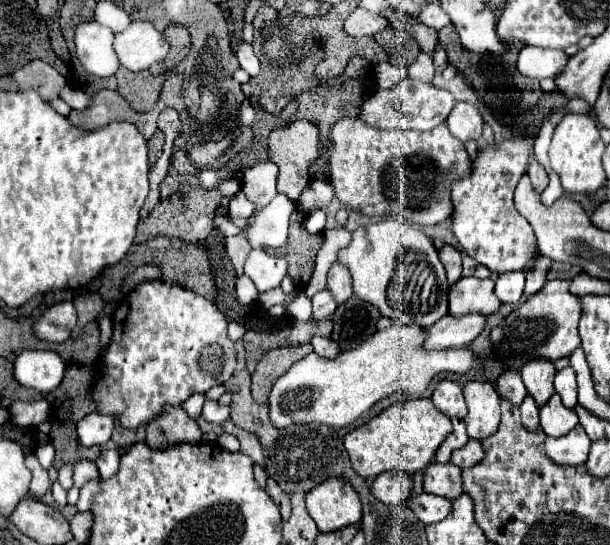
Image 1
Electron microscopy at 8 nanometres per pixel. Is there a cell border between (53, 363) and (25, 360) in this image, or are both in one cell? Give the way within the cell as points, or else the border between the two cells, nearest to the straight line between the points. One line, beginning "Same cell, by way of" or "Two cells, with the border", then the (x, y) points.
Same cell, by way of (39, 360)

